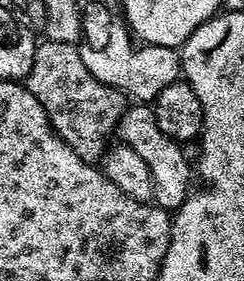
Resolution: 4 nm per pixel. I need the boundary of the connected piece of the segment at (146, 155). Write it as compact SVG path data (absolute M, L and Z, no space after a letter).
M140 103L126 108L117 133L120 140L129 144L131 149L136 150L144 158L145 165L149 166L149 171L153 174L156 206L162 207L166 211L178 210L189 193L189 179L191 175L193 177L193 167L192 164L190 167L187 157L183 153L182 144L161 132L161 127L156 123L154 108Z

